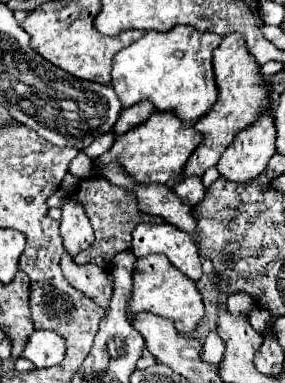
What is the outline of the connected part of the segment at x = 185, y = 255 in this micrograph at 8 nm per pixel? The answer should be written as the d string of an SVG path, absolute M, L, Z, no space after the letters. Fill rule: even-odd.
M139 224L133 230L133 254L165 254L171 264L191 280L201 278L201 256L193 238L173 224Z

